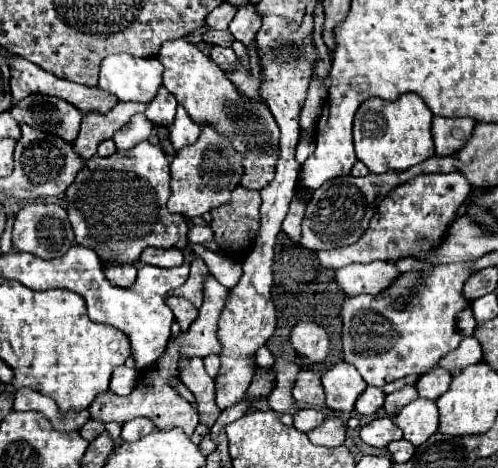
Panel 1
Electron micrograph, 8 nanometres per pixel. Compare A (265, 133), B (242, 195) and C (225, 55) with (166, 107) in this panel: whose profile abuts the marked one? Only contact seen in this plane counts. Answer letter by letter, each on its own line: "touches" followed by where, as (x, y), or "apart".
A: touches (171, 93)
B: apart
C: apart

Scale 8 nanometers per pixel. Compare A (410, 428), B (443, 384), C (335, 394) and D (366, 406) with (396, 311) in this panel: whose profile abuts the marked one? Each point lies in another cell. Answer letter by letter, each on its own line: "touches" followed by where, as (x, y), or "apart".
A: apart
B: touches (428, 371)
C: touches (357, 371)
D: touches (375, 385)

